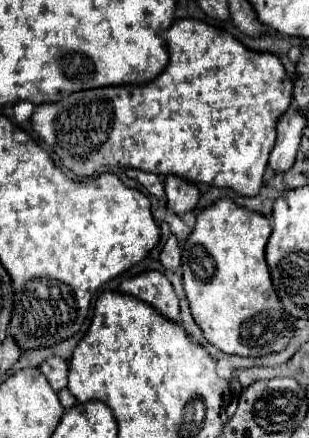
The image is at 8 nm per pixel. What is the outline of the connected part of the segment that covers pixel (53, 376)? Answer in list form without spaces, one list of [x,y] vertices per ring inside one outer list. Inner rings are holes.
[[[59,356],[47,358],[41,364],[41,372],[43,372],[43,376],[47,378],[47,382],[51,384],[51,388],[55,392],[59,392],[59,390],[63,390],[67,386],[67,370],[69,370],[67,362],[63,358],[59,358]]]

